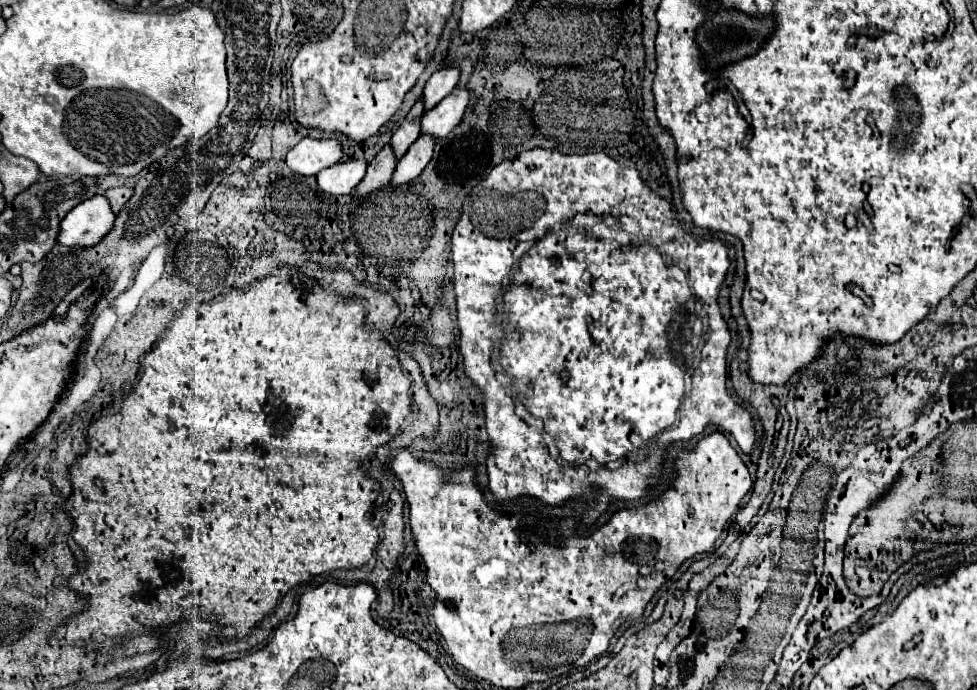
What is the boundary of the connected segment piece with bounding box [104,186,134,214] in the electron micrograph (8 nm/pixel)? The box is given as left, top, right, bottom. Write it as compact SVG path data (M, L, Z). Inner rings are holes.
M128 186L112 188L112 190L106 190L106 192L104 192L104 196L108 198L110 208L112 208L112 212L114 212L114 214L118 214L118 212L120 212L120 208L130 200L132 192L134 192L134 190L132 190L132 188L128 188Z

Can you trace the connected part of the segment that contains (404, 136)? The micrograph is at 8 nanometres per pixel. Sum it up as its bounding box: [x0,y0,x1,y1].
[390,98,424,158]

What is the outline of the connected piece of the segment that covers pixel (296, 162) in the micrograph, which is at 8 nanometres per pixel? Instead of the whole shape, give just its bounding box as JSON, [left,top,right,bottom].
[286,138,342,176]

